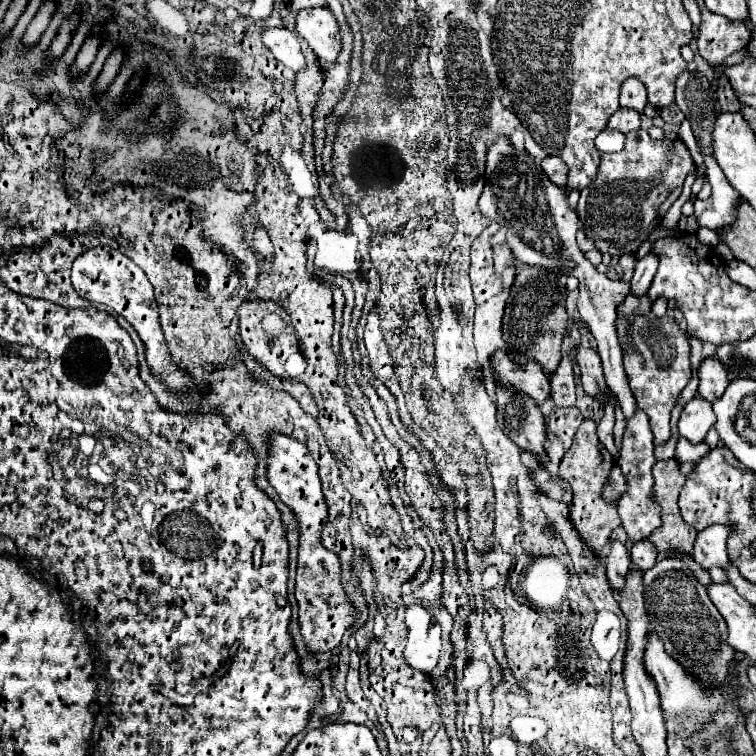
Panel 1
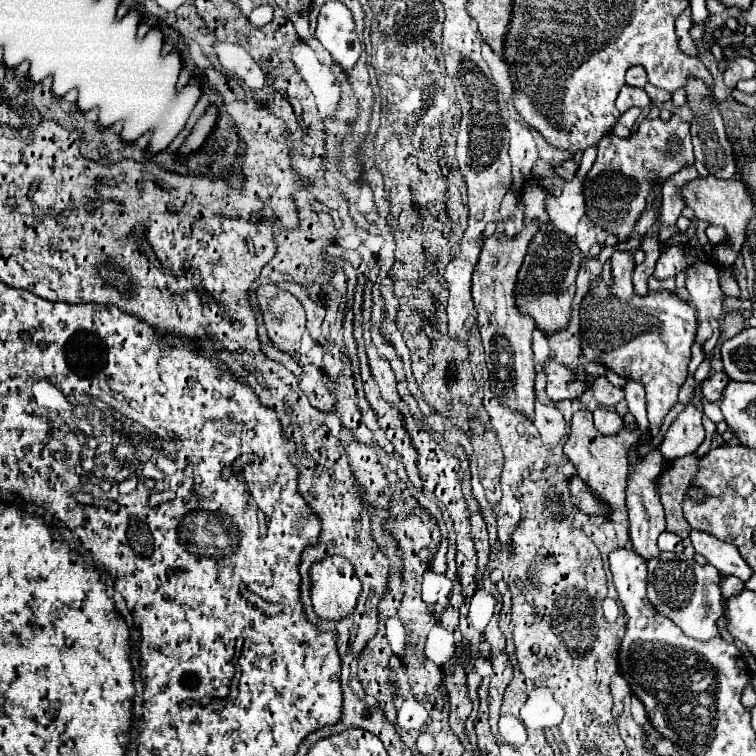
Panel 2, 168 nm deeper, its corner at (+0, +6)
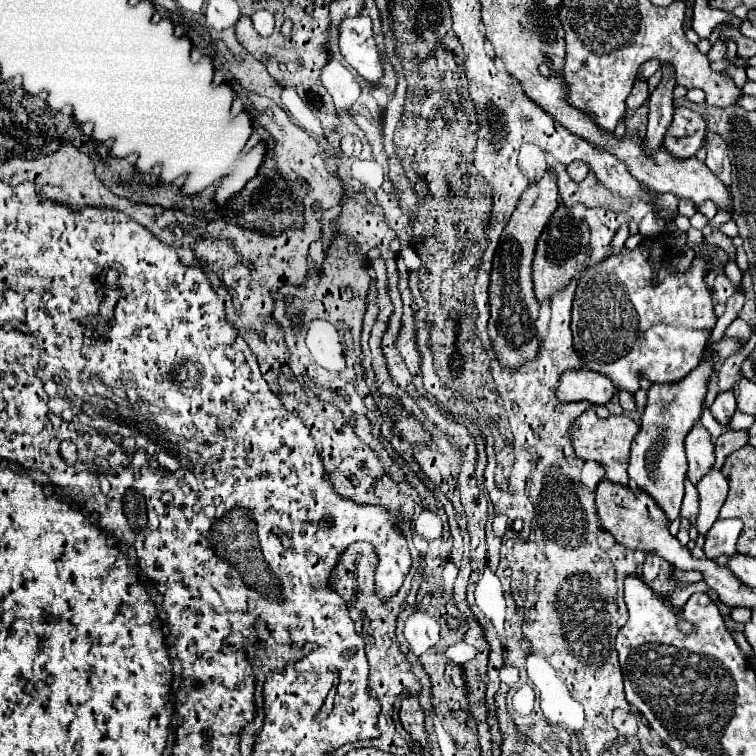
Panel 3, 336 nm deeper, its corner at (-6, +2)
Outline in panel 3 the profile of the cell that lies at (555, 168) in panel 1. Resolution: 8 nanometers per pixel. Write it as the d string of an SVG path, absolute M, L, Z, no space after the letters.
M571 162L571 164L567 166L567 172L569 172L569 178L571 178L573 182L581 182L581 180L585 180L585 176L589 174L589 166L587 166L585 162Z

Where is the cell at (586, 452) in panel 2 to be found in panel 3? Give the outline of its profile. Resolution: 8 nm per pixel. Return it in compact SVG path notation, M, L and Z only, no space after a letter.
M589 408L573 422L569 430L569 438L571 438L575 454L581 460L593 460L605 468L605 480L627 486L629 484L629 478L627 478L629 448L637 432L639 432L639 426L629 416L609 416L607 420L599 420L595 412Z

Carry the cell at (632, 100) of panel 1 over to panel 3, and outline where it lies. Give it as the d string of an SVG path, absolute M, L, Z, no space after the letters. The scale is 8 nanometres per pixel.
M651 60L651 62L645 62L641 68L639 68L639 72L637 72L637 80L649 80L657 70L659 70L659 62L655 62L655 60Z

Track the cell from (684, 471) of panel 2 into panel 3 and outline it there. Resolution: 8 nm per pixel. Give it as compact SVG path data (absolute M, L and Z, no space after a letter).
M725 430L715 440L715 456L717 456L717 460L715 460L715 464L713 464L711 470L719 470L723 466L723 462L725 462L725 458L731 452L739 450L741 446L745 446L745 444L747 444L747 432L745 430L739 430L739 432L737 430Z

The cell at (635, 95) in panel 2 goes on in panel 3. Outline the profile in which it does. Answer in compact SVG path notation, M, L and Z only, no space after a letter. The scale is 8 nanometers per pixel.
M635 82L629 98L627 98L627 108L637 110L641 104L645 104L649 98L649 90L647 90L647 82Z

